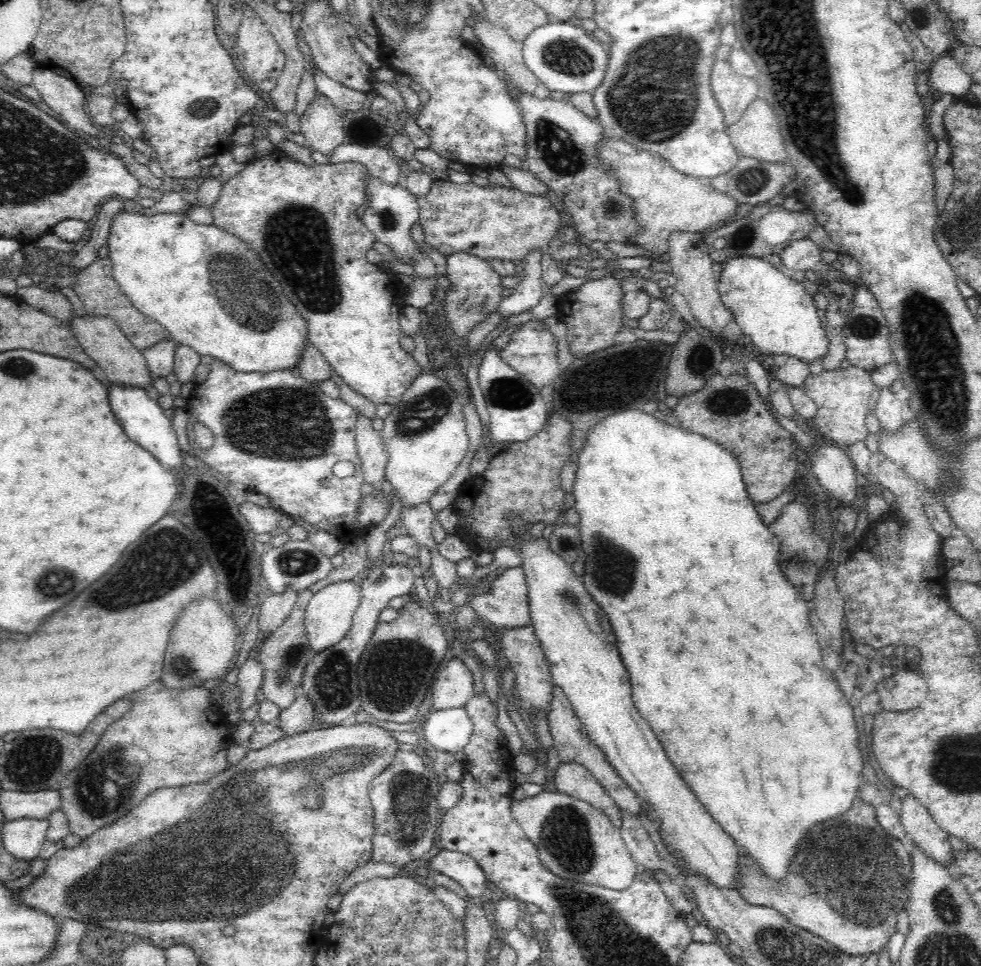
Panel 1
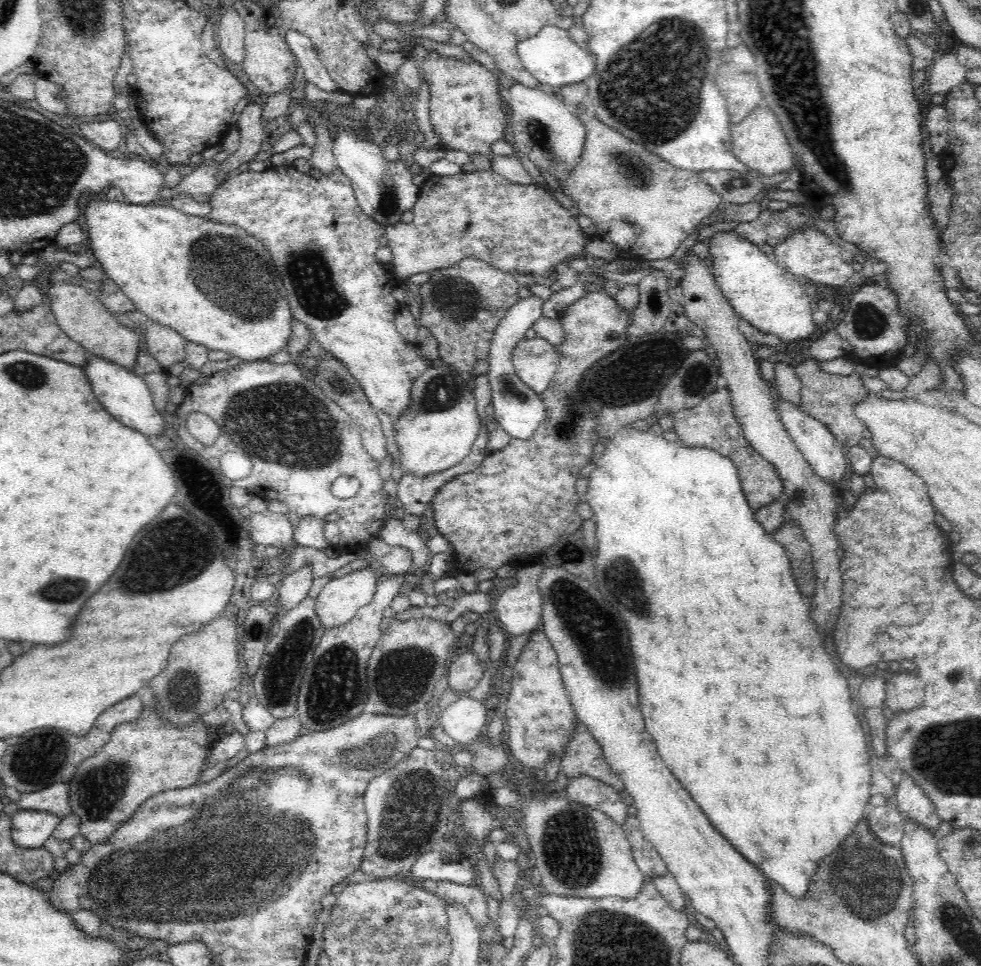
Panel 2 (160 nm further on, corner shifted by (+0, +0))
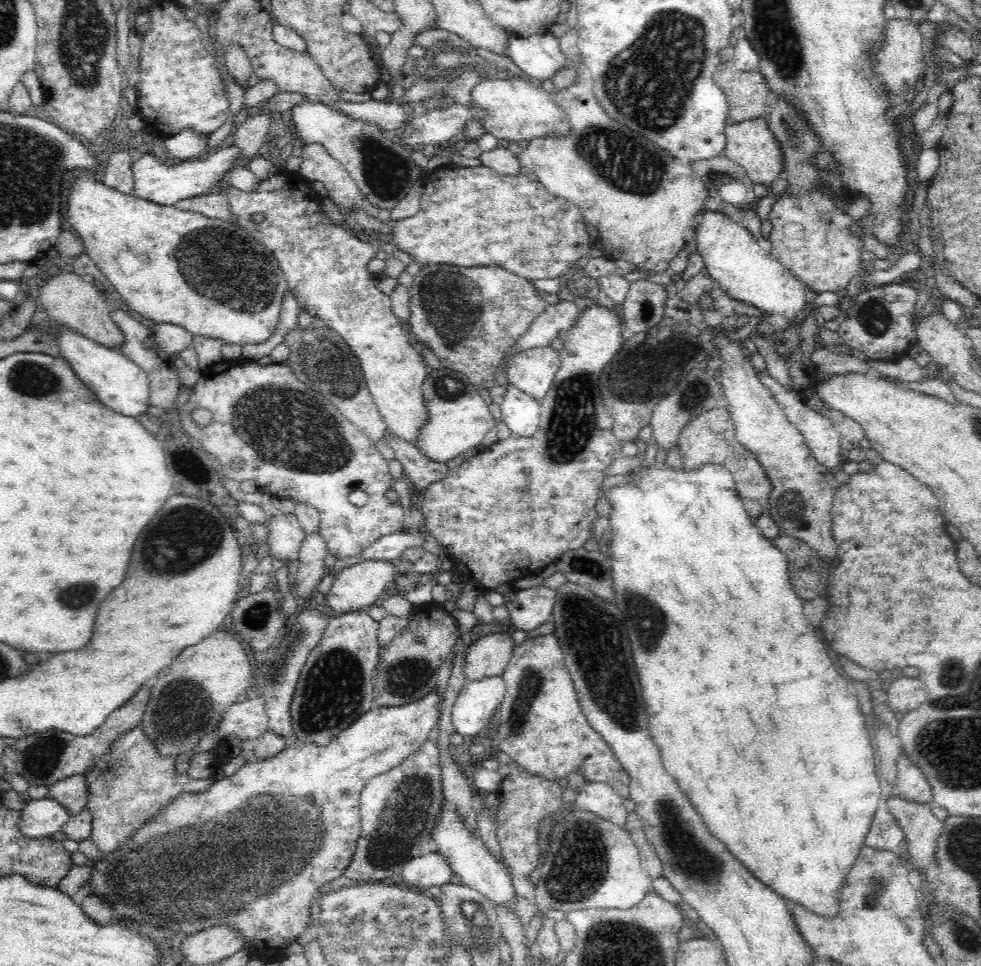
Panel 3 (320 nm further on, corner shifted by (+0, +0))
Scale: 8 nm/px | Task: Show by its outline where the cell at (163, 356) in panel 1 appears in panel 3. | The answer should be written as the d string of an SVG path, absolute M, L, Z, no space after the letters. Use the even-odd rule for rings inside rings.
M158 323L152 331L159 351L170 360L178 357L179 352L193 348L193 334L182 325Z

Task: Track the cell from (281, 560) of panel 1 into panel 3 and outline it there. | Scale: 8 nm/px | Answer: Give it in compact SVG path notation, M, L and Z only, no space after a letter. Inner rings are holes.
M404 529L392 532L373 542L362 554L352 558L337 560L333 566L337 571L352 566L360 560L394 560L409 548L422 547L422 537Z

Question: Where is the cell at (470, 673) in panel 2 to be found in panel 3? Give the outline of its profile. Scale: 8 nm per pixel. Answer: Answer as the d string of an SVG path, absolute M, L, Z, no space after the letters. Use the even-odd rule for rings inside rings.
M510 632L492 633L471 643L465 656L466 678L482 680L502 676L513 655L516 644Z

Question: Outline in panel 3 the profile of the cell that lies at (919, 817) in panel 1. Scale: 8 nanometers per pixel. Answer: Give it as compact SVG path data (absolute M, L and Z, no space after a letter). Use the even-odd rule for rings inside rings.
M901 749L898 758L898 775L895 782L895 795L900 798L913 800L920 804L924 804L924 802L934 803L933 790L926 779L926 775Z

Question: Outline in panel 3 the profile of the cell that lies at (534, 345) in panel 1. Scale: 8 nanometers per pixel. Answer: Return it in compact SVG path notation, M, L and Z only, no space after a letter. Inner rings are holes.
M550 345L529 348L509 360L508 384L540 402L552 386L560 369L560 354Z

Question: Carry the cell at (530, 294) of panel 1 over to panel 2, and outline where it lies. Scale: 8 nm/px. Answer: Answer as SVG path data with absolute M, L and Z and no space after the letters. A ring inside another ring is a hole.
M524 293L522 300L516 305L510 307L506 316L498 323L497 329L494 330L493 339L490 345L490 360L487 372L492 390L491 402L494 404L496 420L500 428L504 429L511 438L526 440L530 438L538 428L542 418L546 416L546 409L541 399L541 395L536 394L530 387L526 386L513 368L511 362L513 348L524 339L524 334L533 328L533 324L541 317L543 301L531 293Z

